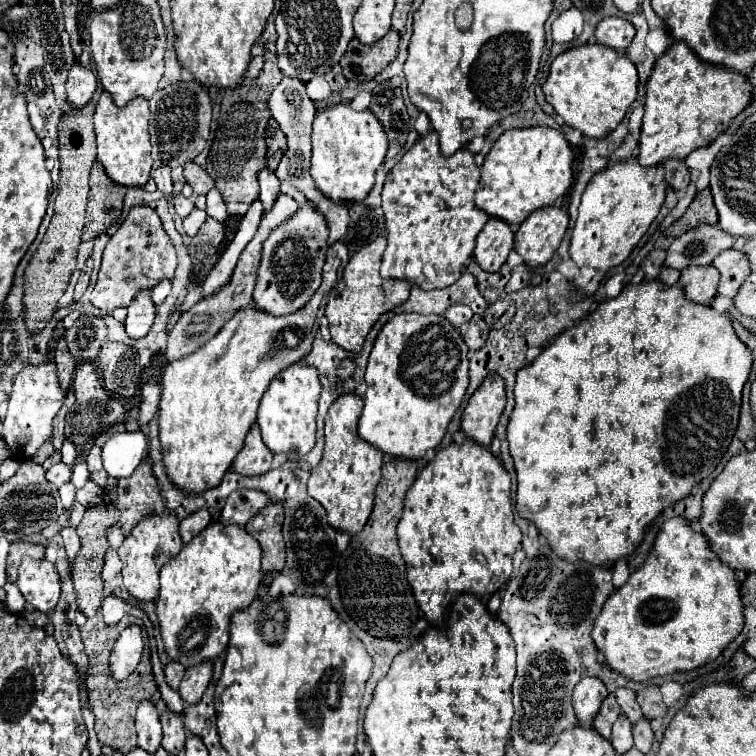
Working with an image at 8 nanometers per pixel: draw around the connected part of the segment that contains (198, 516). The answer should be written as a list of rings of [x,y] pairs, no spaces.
[[[196,511],[194,515],[186,517],[180,521],[180,537],[182,543],[190,543],[192,537],[196,537],[200,531],[204,531],[210,523],[210,513],[208,511]]]

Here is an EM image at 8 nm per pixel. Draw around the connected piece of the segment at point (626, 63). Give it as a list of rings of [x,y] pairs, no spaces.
[[[586,43],[584,47],[574,47],[560,53],[552,61],[550,75],[542,85],[546,101],[564,119],[564,123],[592,139],[602,139],[620,125],[628,107],[636,99],[636,87],[638,71],[626,53],[602,47],[598,43]]]

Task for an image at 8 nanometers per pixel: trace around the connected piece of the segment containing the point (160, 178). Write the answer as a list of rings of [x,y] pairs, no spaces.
[[[168,167],[152,169],[150,177],[156,181],[158,191],[162,191],[164,195],[170,195],[170,193],[172,193],[172,179],[170,179],[170,169],[168,169]]]

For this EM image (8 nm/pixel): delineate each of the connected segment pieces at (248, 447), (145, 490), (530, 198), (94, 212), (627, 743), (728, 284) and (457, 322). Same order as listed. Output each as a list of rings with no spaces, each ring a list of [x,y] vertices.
[[[254,423],[246,435],[244,449],[238,453],[232,469],[240,475],[262,475],[272,465],[272,453],[266,449],[260,437],[260,429]]]
[[[144,459],[130,477],[118,479],[116,507],[120,511],[118,523],[122,527],[124,537],[128,537],[134,525],[138,525],[144,517],[166,513],[166,505],[148,459]]]
[[[550,127],[510,129],[494,143],[482,165],[476,207],[508,225],[520,225],[532,211],[552,205],[572,185],[572,149],[562,131]]]
[[[96,161],[90,173],[90,195],[88,195],[88,209],[86,209],[86,227],[82,233],[82,241],[90,241],[94,237],[98,237],[100,233],[104,233],[122,213],[122,201],[124,201],[124,193],[126,187],[120,187],[118,183],[114,183],[106,171],[102,169],[102,163]]]
[[[622,715],[614,723],[610,743],[614,745],[614,749],[616,749],[618,755],[624,755],[626,751],[632,749],[632,723],[626,721]]]
[[[728,249],[724,253],[720,253],[712,265],[720,271],[720,283],[718,283],[718,293],[720,297],[734,297],[736,289],[740,287],[740,283],[744,281],[744,277],[748,275],[748,261],[742,255],[742,251],[734,251]]]
[[[452,305],[452,307],[448,307],[446,309],[446,313],[444,313],[444,317],[456,327],[456,329],[460,329],[462,325],[466,325],[470,319],[472,319],[472,309],[468,307],[468,305]]]

